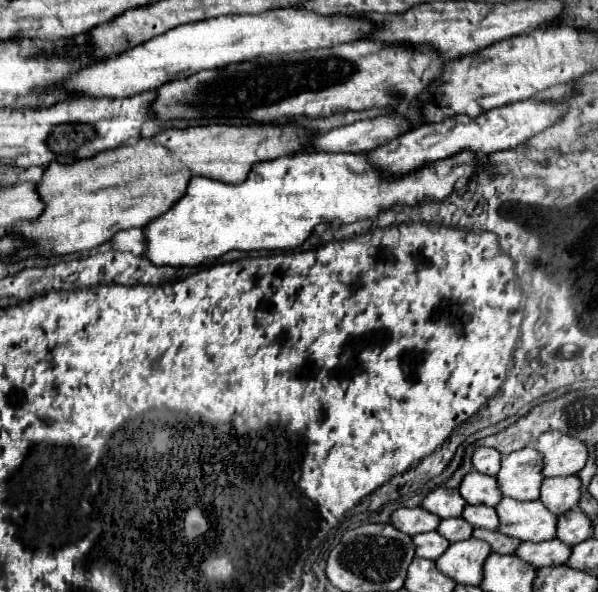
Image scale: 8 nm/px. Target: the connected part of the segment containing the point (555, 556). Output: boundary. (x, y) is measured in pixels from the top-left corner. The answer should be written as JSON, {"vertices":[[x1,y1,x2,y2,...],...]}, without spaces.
{"vertices":[[546,540,546,542,522,542,514,554,520,556,520,560,532,564,534,568,544,568,544,566,560,566,568,560,570,546,560,544,560,540]]}

